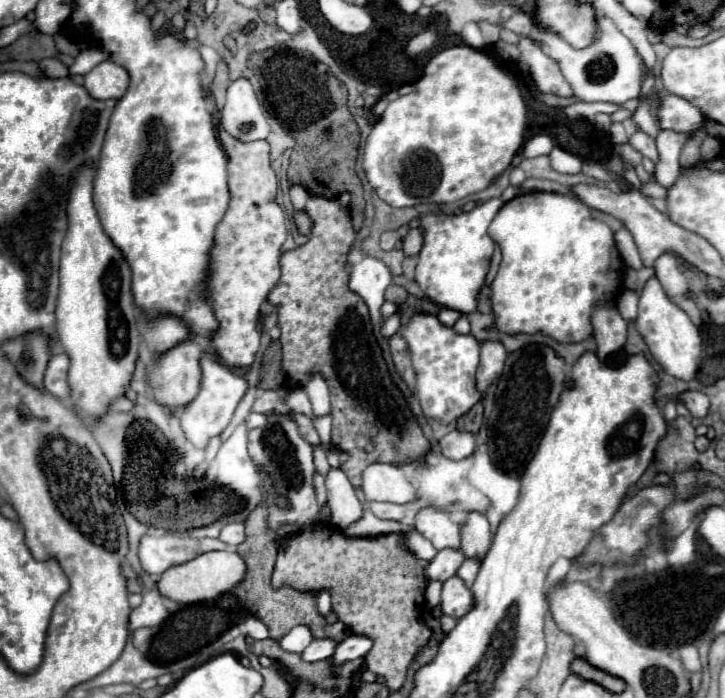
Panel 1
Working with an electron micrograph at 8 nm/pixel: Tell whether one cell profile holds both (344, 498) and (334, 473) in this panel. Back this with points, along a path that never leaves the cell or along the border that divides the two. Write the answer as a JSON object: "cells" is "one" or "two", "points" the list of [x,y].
{"cells":"one","points":[[342,486]]}

